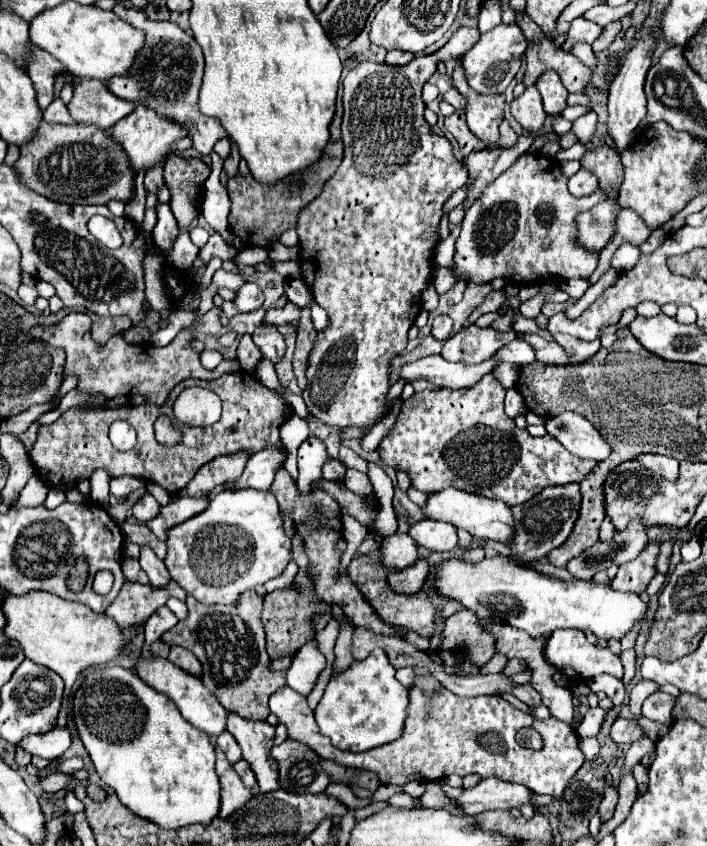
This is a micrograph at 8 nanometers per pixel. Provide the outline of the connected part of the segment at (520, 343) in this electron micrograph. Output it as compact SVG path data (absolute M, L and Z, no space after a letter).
M513 340L511 344L507 344L505 348L501 348L495 354L497 360L501 362L511 362L515 366L525 366L525 364L533 364L537 362L535 358L535 350L531 348L531 344L527 344L525 340Z

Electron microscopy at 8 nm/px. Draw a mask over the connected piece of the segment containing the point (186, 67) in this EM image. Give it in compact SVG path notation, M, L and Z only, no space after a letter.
M117 2L113 6L113 12L121 20L133 24L135 28L145 30L147 38L145 38L145 48L141 52L143 64L133 72L133 76L115 76L113 80L109 80L107 82L109 90L115 92L115 96L119 96L123 100L147 104L147 108L153 108L161 116L169 116L171 120L177 120L179 124L183 124L189 130L193 148L199 154L209 156L213 152L215 142L225 138L227 132L223 130L219 120L209 118L209 116L201 114L201 110L199 110L199 88L201 88L203 66L205 66L201 46L195 42L195 38L187 36L177 24L151 22L151 20L147 20L145 12L141 12L137 8L125 8L123 4Z

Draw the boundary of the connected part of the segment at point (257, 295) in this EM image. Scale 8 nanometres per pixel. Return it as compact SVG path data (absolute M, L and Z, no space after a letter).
M247 282L241 290L237 290L237 298L235 298L235 306L241 312L253 312L259 310L265 302L265 296L261 292L261 288L253 282Z

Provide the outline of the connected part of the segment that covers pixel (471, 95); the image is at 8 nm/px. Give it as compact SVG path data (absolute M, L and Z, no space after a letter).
M461 56L457 58L457 66L453 72L455 88L467 100L467 126L469 130L483 142L495 144L499 140L499 124L503 122L505 96L503 94L479 94L467 84L467 76L463 76Z

